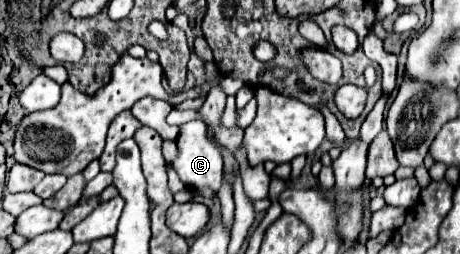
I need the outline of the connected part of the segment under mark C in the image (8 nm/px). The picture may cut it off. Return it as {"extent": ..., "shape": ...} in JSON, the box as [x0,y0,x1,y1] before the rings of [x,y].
{"extent":[173,120,223,192],"shape":[[[193,120],[181,126],[173,170],[187,188],[209,186],[215,192],[219,190],[223,178],[223,156],[221,148],[213,144],[205,122]]]}

